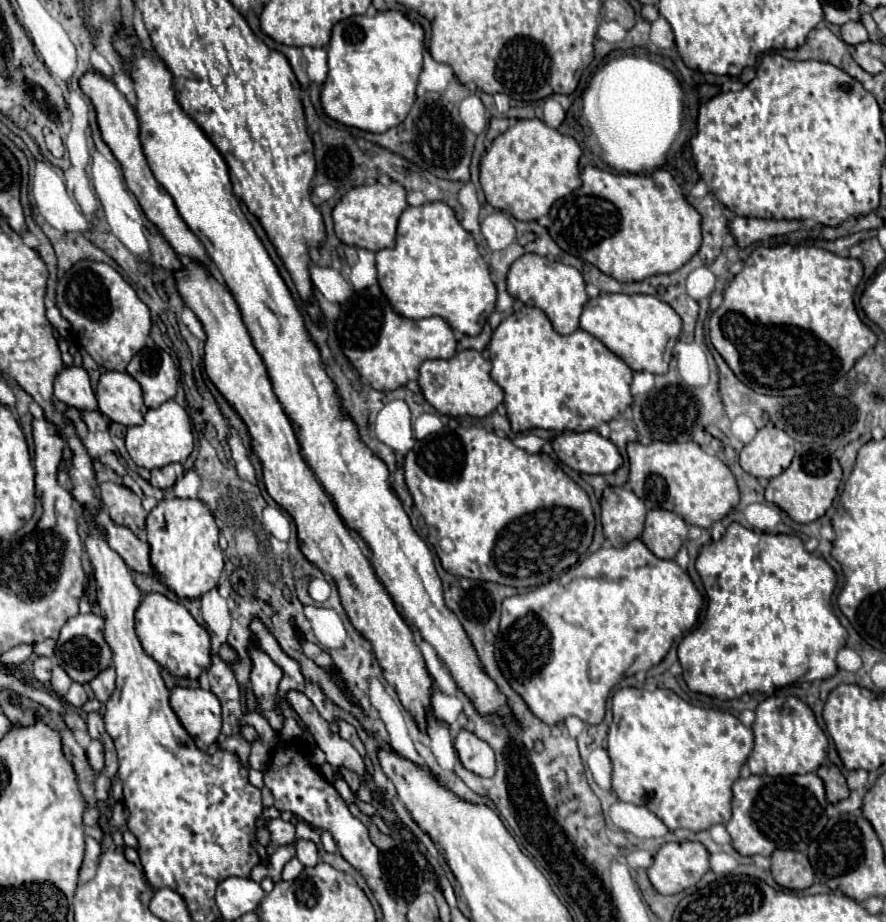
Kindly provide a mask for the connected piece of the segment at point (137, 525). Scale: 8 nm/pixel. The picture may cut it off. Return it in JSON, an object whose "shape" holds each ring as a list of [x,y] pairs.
{"shape":[[[102,482],[100,484],[100,502],[102,502],[102,508],[110,514],[110,518],[116,524],[128,526],[136,536],[142,534],[146,510],[142,516],[140,498],[132,490],[128,490],[122,484]]]}

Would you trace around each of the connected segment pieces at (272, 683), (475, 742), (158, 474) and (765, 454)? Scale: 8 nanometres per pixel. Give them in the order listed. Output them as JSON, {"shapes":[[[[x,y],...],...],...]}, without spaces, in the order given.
{"shapes":[[[[250,640],[248,644],[248,654],[252,660],[252,670],[250,670],[250,682],[252,682],[252,690],[258,698],[258,712],[262,712],[270,726],[280,732],[282,728],[282,720],[284,716],[278,710],[278,684],[280,678],[284,676],[284,672],[280,670],[280,666],[276,666],[276,662],[272,662],[272,658],[268,658],[268,654],[264,654],[262,648],[258,648],[258,644],[254,640]]],[[[460,730],[456,738],[456,752],[462,762],[462,766],[482,778],[492,778],[496,774],[496,760],[494,760],[494,750],[480,740],[476,734],[468,730]]],[[[168,464],[168,466],[160,468],[160,470],[152,470],[150,482],[152,482],[152,486],[158,486],[158,488],[166,490],[166,488],[172,488],[174,482],[176,482],[182,474],[184,474],[182,464]]],[[[774,426],[758,430],[756,438],[740,452],[740,466],[756,478],[774,478],[782,474],[794,458],[794,440]]]]}

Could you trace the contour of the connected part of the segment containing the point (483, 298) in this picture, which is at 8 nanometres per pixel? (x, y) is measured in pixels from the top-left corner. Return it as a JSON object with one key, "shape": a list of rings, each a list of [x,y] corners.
{"shape":[[[432,202],[418,208],[408,206],[400,220],[396,232],[396,246],[390,250],[376,252],[376,270],[378,270],[378,284],[386,294],[390,306],[404,318],[420,320],[430,316],[444,318],[452,330],[458,330],[466,336],[478,336],[482,330],[482,316],[484,312],[496,302],[496,286],[490,278],[490,270],[482,256],[478,254],[476,242],[466,232],[454,216],[454,210],[448,208],[444,202]]]}

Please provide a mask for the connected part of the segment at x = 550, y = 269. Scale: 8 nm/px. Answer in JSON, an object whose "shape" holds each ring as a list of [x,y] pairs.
{"shape":[[[524,254],[510,266],[506,280],[508,294],[524,302],[526,306],[540,308],[558,334],[572,334],[578,328],[578,318],[588,296],[584,290],[584,278],[576,268],[552,258],[542,258],[538,254]]]}

